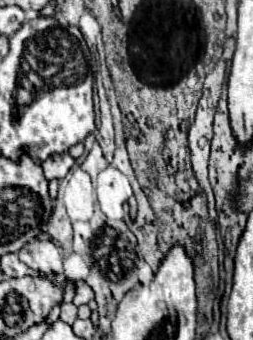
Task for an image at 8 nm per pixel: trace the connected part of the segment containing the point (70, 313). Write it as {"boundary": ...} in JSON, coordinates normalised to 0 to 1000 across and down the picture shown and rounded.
{"boundary":[[[245,888],[237,894],[237,935],[261,947],[261,953],[285,953],[300,935],[308,935],[308,906],[285,894],[285,888]]]}

